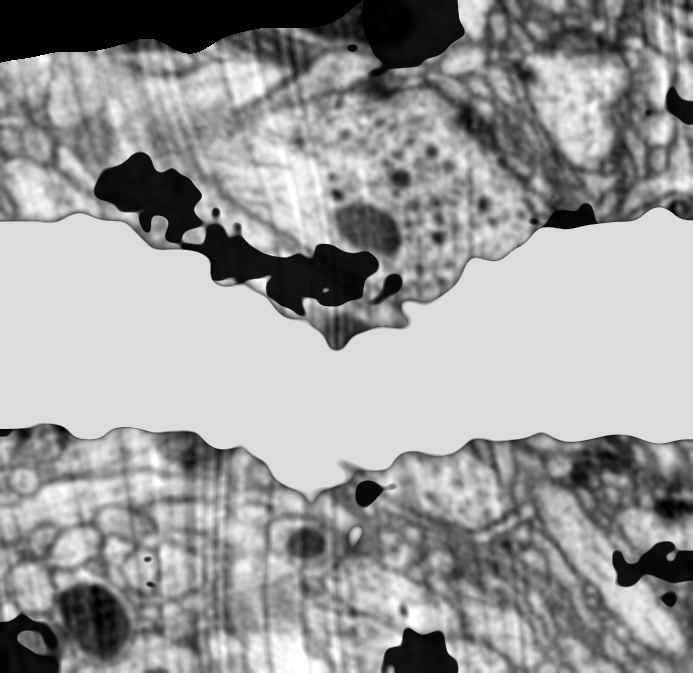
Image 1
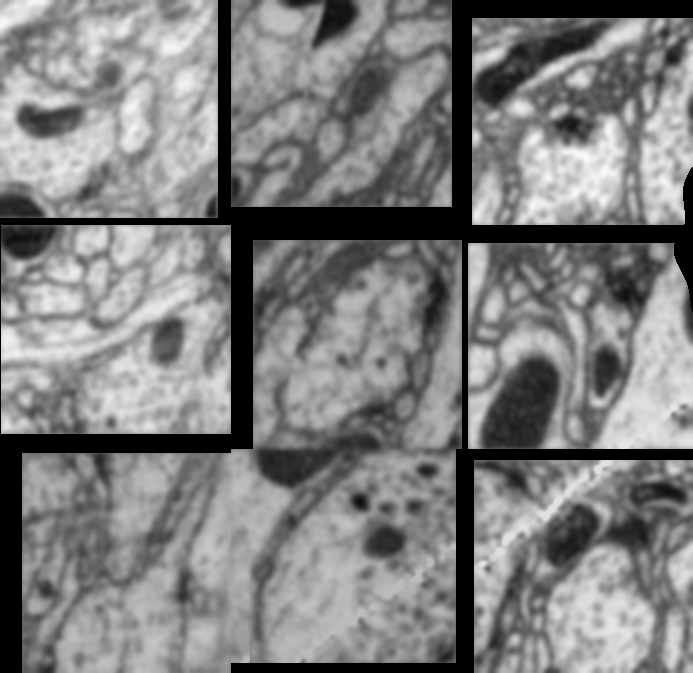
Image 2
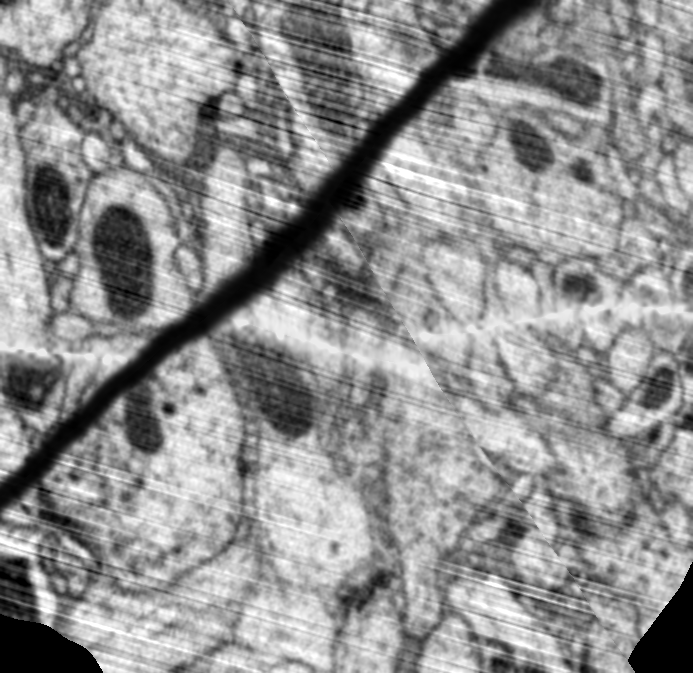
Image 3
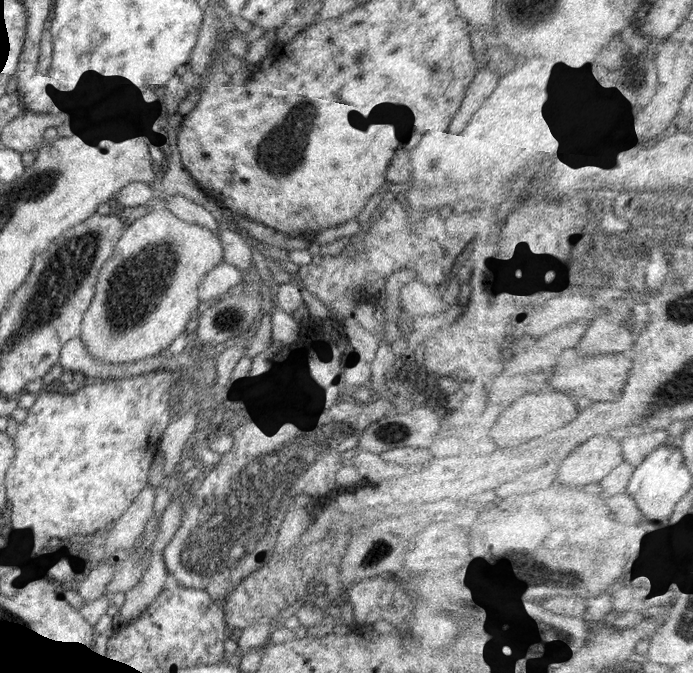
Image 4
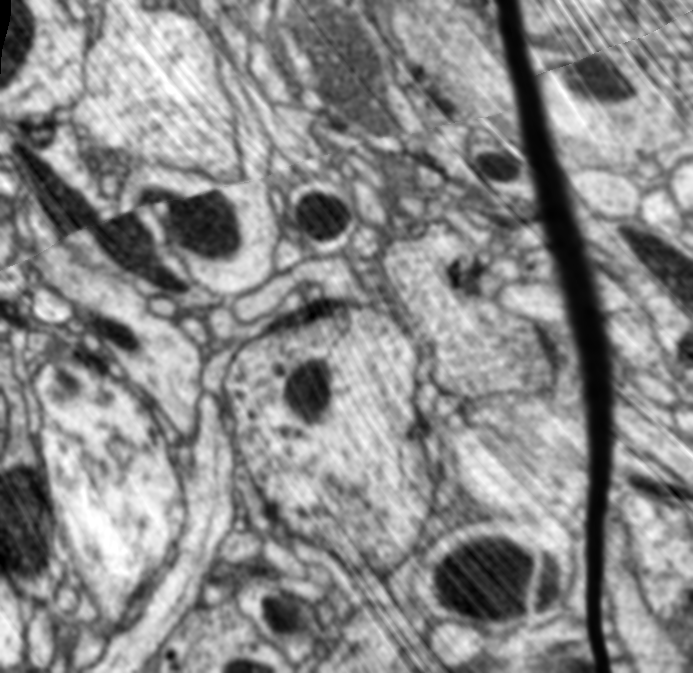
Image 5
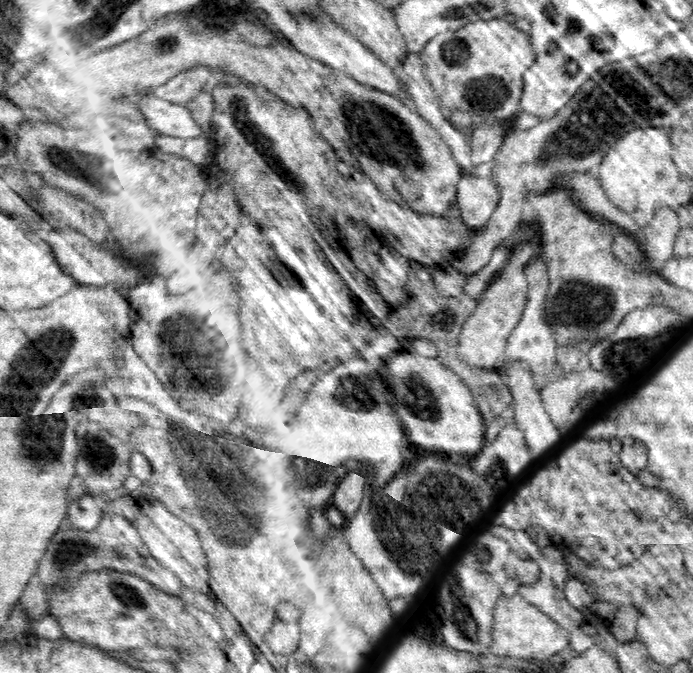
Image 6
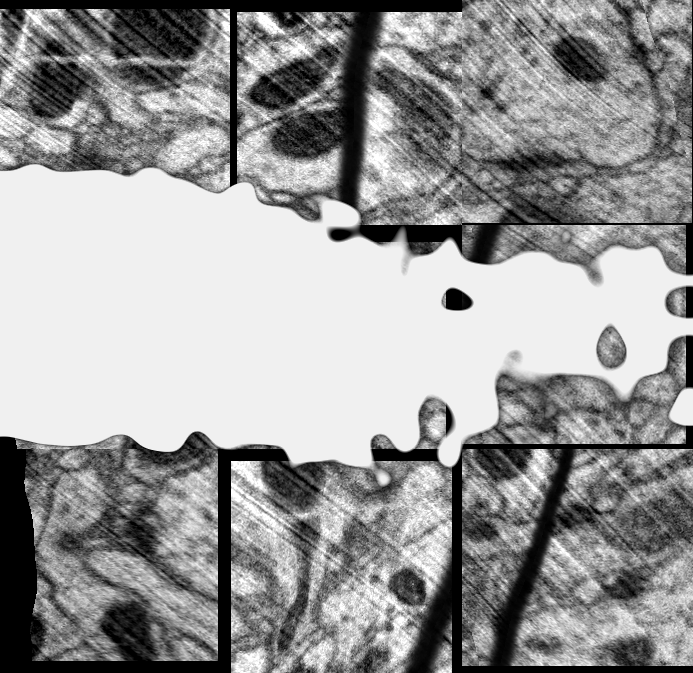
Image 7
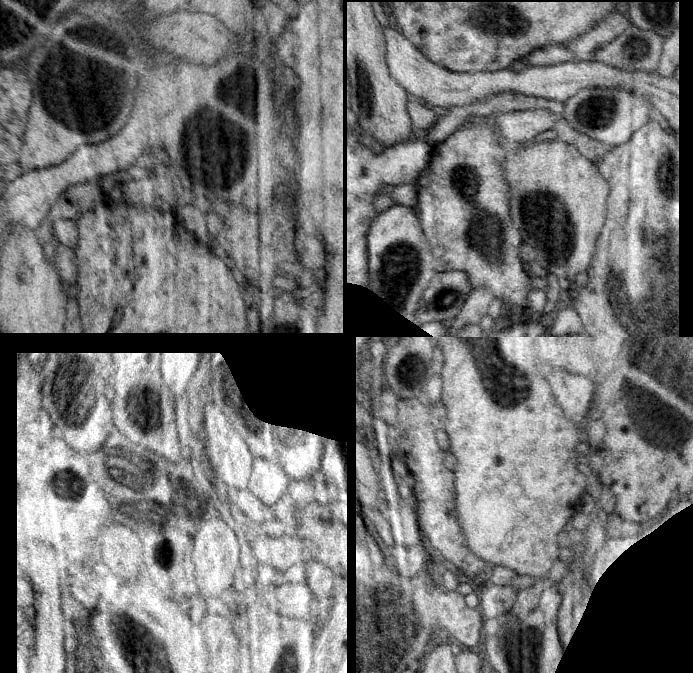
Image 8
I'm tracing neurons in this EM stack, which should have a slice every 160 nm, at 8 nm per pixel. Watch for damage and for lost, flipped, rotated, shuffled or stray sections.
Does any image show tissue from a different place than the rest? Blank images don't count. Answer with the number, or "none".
6

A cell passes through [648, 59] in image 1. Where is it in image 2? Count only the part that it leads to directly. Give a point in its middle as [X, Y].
[674, 628]

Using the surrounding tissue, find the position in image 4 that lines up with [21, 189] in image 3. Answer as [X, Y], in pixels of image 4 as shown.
[35, 266]

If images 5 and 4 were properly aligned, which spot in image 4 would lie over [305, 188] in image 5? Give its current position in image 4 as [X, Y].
[211, 346]

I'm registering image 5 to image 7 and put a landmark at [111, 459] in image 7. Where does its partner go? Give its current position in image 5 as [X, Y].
[42, 622]

